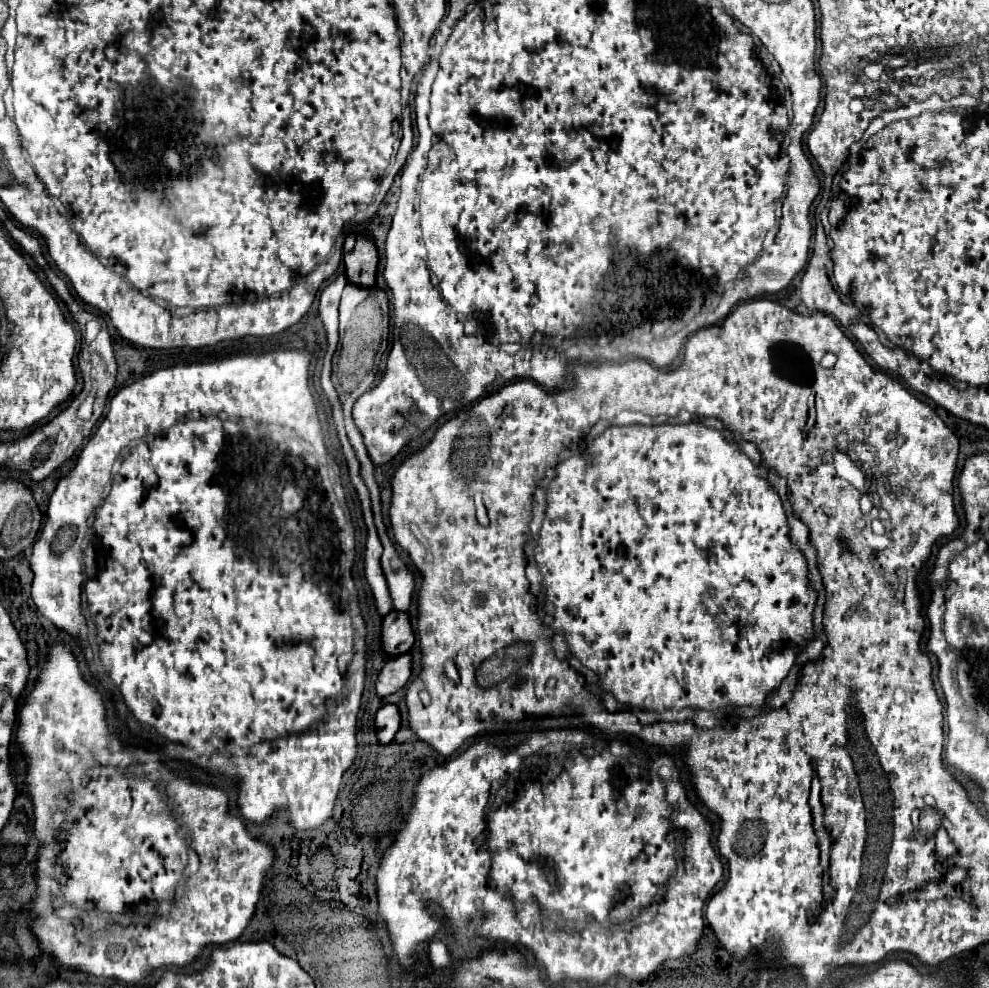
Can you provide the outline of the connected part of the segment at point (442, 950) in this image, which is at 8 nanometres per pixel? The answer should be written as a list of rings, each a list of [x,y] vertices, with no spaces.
[[[432,939],[429,943],[430,960],[436,968],[446,968],[452,964],[450,954],[446,950],[446,944],[442,940]]]

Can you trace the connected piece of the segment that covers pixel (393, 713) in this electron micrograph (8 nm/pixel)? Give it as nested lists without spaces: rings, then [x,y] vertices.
[[[386,704],[376,714],[376,726],[378,726],[378,740],[382,744],[388,744],[394,734],[400,730],[400,710],[396,704]]]

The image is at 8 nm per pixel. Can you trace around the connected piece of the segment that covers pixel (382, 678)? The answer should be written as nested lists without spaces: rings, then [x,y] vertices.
[[[400,654],[392,658],[380,672],[376,682],[378,696],[388,696],[392,692],[398,692],[412,676],[412,654]]]

